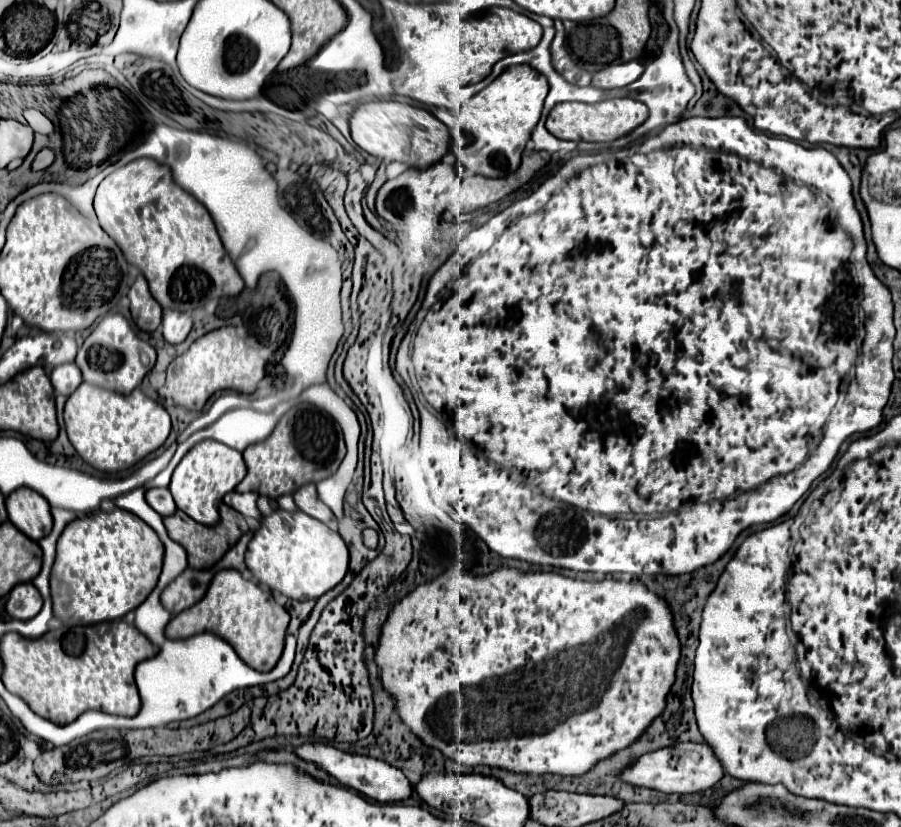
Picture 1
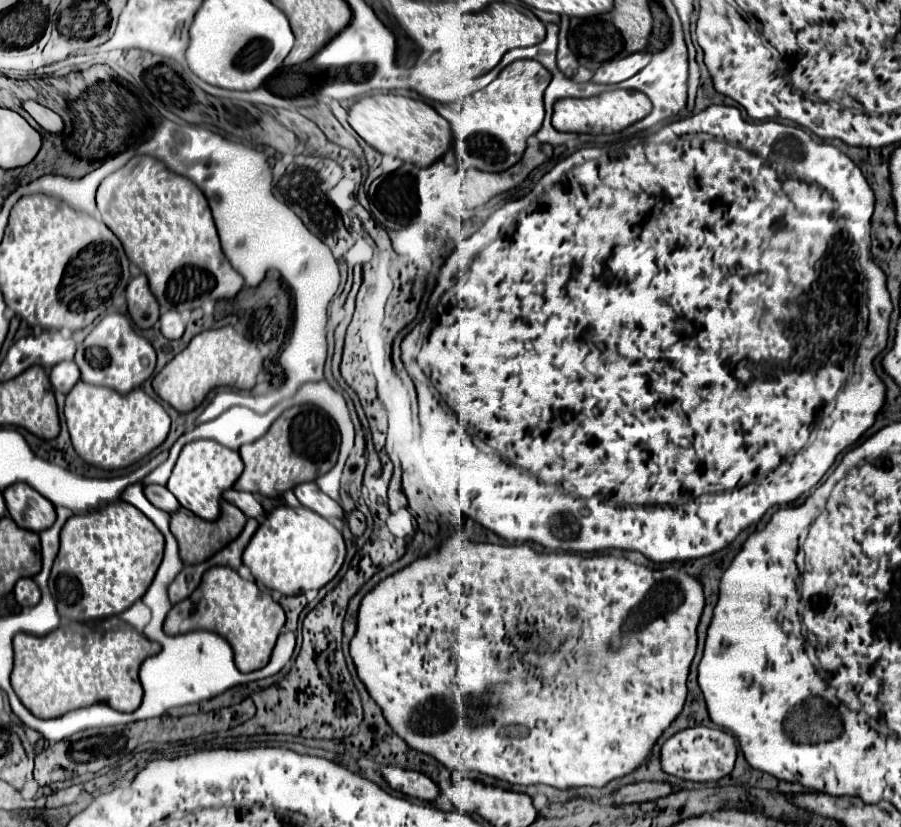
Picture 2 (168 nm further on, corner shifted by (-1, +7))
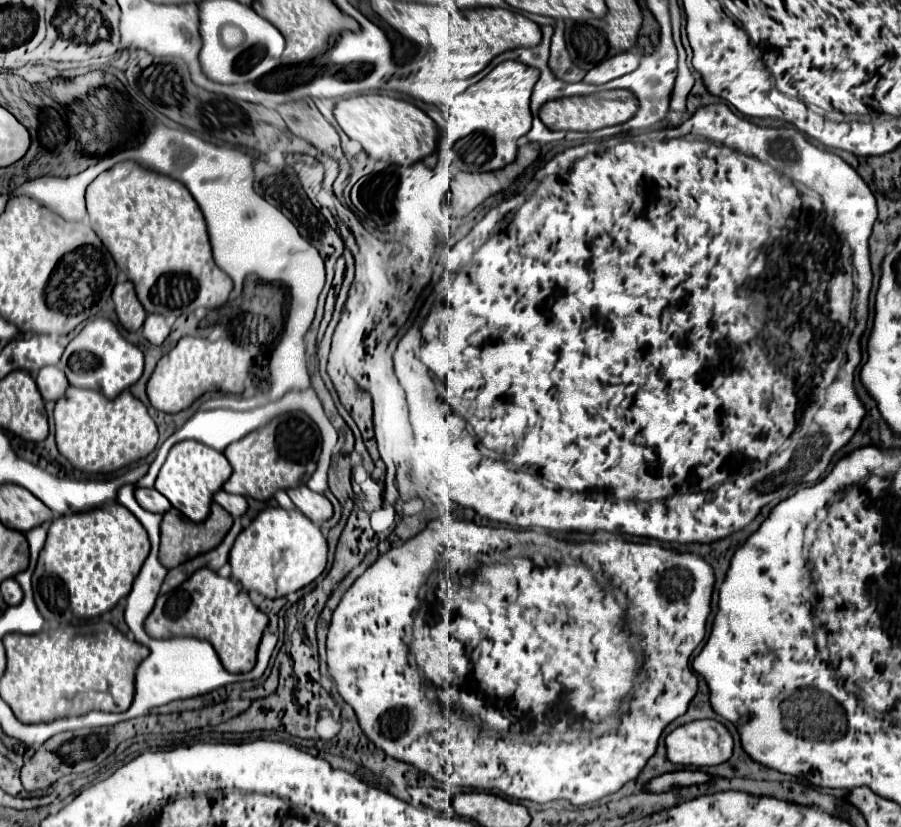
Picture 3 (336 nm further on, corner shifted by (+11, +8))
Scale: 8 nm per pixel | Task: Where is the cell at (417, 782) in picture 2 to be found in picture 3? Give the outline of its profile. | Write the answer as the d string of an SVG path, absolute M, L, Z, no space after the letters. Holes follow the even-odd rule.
M410 787L408 793L410 793L414 803L420 803L420 805L436 809L436 811L450 811L450 807L452 807L452 803L450 803L452 797L444 789L436 789L436 787Z

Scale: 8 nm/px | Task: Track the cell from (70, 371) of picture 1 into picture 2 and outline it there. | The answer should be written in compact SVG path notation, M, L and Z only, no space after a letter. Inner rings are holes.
M60 362L50 370L50 382L54 390L62 394L68 394L78 380L80 380L80 370L74 362Z

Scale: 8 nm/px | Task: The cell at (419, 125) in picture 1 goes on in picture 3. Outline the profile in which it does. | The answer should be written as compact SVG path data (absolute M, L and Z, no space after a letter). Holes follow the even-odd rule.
M356 95L338 101L334 109L334 117L342 131L362 143L364 151L372 159L380 159L394 165L414 165L416 161L422 161L426 155L436 151L440 129L438 125L416 105L394 99L388 95Z

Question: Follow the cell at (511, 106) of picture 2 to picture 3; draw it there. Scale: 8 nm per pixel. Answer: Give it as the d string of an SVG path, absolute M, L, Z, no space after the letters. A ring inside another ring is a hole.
M504 61L496 65L482 81L468 87L462 95L458 95L448 107L442 125L442 139L438 147L438 165L436 167L452 167L454 171L496 171L506 167L516 159L516 141L526 135L532 127L530 113L530 95L532 87L538 81L538 69L528 67L520 61Z

